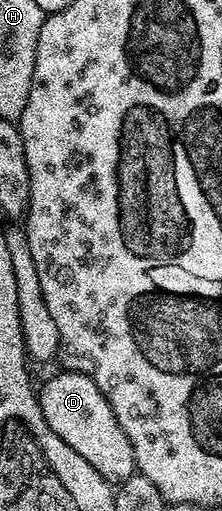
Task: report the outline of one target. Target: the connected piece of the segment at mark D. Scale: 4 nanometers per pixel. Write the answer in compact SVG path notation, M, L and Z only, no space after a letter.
M61 371L55 377L50 377L43 383L42 389L37 390L40 411L60 439L76 451L99 473L106 481L121 483L135 476L136 466L134 464L134 452L132 443L128 443L128 435L124 435L124 427L116 419L108 399L83 373L72 373Z

